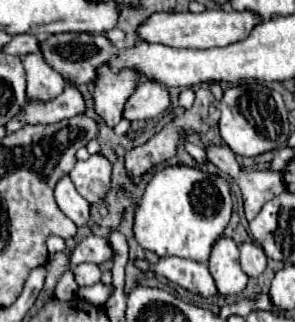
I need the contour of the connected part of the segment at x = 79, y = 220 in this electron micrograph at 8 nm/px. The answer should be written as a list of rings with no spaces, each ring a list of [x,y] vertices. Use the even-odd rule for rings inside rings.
[[[69,176],[61,178],[55,186],[55,200],[65,216],[69,216],[77,226],[85,226],[89,222],[89,202],[75,190]]]

